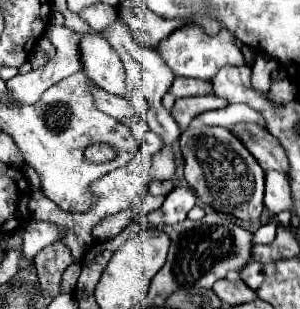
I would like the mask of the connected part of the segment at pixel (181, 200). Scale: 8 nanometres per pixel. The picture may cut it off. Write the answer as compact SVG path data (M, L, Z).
M177 186L167 194L161 208L151 212L151 222L153 222L153 226L183 222L187 218L187 212L195 204L197 204L197 196L193 194L193 190L187 186Z

